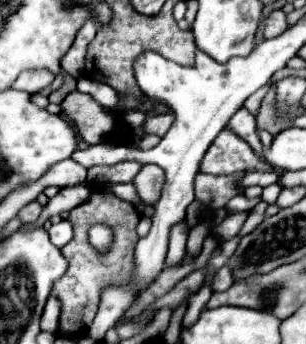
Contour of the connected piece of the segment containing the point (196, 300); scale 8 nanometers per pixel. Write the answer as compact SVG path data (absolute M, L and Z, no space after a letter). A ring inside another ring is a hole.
M209 272L207 280L205 280L205 286L203 286L197 294L189 296L189 300L187 300L187 312L185 312L185 318L183 318L183 328L189 328L191 324L195 324L195 322L199 320L199 314L205 310L207 300L209 300L209 296L211 296L209 284L211 284L213 274L215 274L215 272Z

